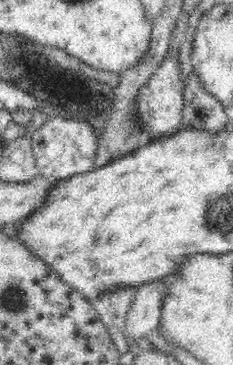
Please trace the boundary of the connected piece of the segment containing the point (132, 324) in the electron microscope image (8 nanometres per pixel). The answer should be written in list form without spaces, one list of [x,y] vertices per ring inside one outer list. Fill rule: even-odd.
[[[163,279],[137,287],[125,319],[124,338],[129,345],[146,338],[151,331],[158,328],[167,287],[168,284]]]

